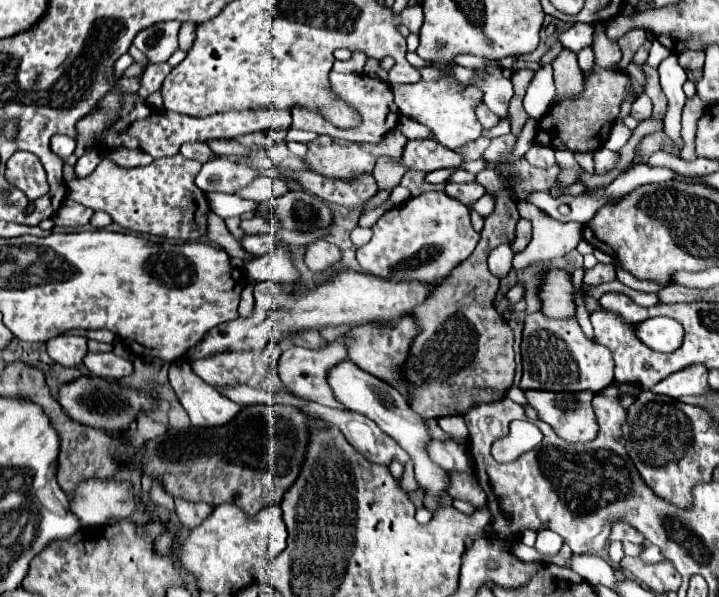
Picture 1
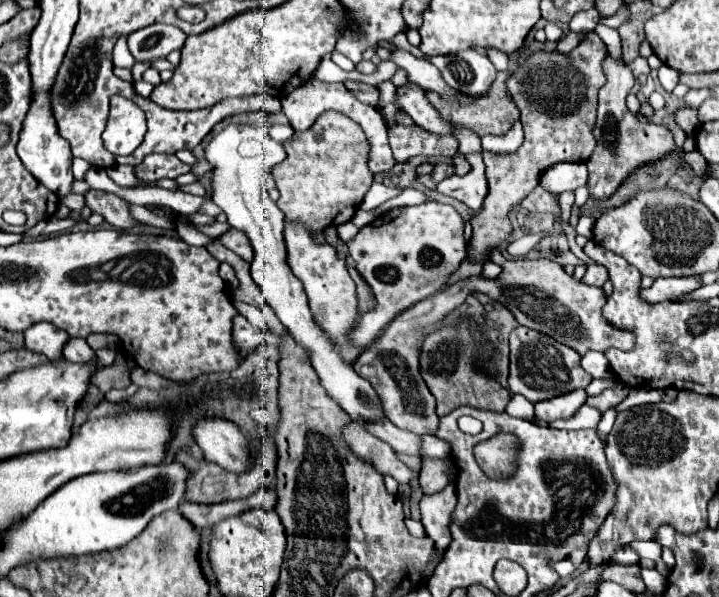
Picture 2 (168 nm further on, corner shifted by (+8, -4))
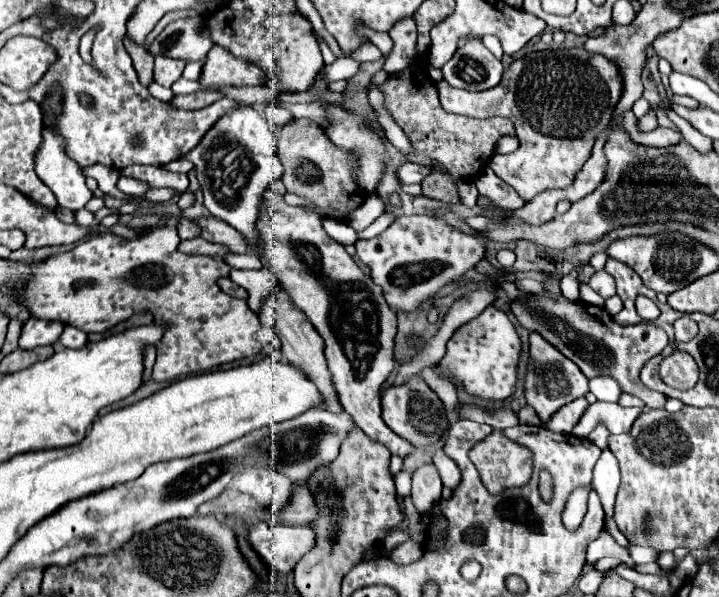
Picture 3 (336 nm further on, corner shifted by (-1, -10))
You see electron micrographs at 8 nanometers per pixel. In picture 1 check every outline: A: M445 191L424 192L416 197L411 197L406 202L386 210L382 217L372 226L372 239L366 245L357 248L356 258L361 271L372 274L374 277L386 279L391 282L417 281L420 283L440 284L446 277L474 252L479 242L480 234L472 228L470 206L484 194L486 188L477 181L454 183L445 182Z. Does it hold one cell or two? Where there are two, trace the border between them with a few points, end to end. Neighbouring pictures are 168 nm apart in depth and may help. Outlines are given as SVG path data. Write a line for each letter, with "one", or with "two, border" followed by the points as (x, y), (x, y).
A: two, border (444, 193), (457, 199), (469, 206)

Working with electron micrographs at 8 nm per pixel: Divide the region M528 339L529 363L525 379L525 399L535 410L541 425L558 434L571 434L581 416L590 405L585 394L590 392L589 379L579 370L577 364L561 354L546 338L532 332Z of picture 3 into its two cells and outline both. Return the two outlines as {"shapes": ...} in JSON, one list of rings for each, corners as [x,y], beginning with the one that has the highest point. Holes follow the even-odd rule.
{"shapes":[[[[532,332],[528,339],[529,363],[525,379],[525,399],[528,406],[535,410],[541,425],[544,425],[553,417],[553,414],[563,406],[570,404],[577,398],[585,397],[590,392],[589,379],[579,370],[577,364],[561,354],[555,346],[552,346],[546,338],[538,332]]],[[[585,397],[577,398],[577,400],[573,400],[570,404],[557,410],[553,417],[544,424],[544,427],[558,434],[571,434],[589,405]]]]}

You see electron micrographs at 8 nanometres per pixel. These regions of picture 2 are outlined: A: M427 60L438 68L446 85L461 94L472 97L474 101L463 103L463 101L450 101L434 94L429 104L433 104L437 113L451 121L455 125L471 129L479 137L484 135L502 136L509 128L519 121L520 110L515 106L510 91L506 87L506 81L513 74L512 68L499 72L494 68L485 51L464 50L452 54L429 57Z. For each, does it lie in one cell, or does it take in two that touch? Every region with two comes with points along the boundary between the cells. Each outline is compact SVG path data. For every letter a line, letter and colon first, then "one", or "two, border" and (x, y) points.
A: two, border (497, 71), (489, 86), (489, 91), (484, 97), (474, 100)

